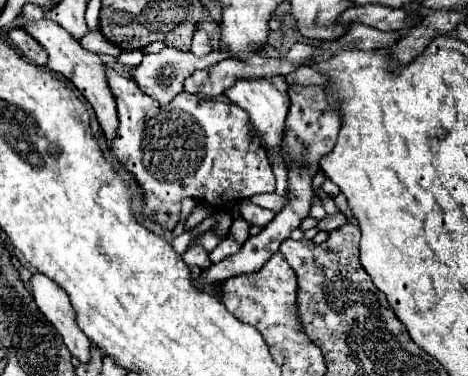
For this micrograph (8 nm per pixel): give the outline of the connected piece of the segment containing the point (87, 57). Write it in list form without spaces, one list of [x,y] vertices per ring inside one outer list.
[[[42,17],[40,21],[24,21],[22,29],[32,35],[32,39],[36,39],[44,51],[48,53],[48,63],[46,67],[54,73],[60,73],[64,75],[68,81],[74,83],[74,87],[86,97],[86,101],[94,107],[96,111],[96,117],[98,117],[98,123],[100,127],[104,129],[104,135],[108,139],[108,143],[112,141],[114,133],[116,133],[116,127],[118,127],[118,117],[116,117],[116,103],[114,103],[114,97],[112,97],[112,91],[108,87],[108,81],[106,81],[106,75],[104,75],[104,65],[102,65],[102,59],[96,55],[96,53],[90,53],[86,49],[82,49],[82,45],[72,37],[68,35],[68,31],[64,31],[58,23],[52,23],[52,19],[46,19]]]

